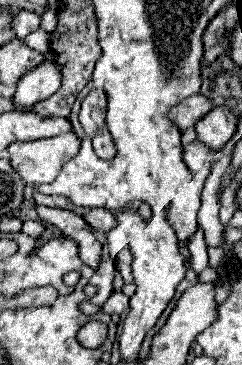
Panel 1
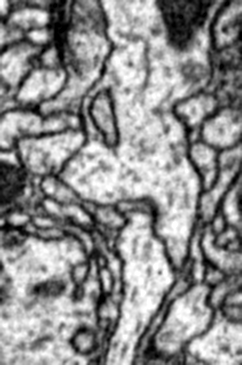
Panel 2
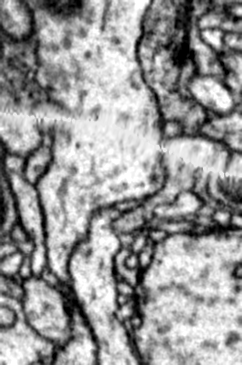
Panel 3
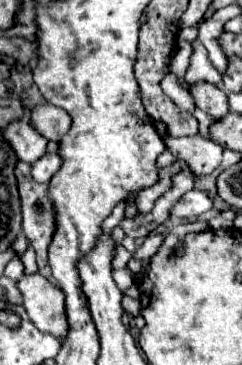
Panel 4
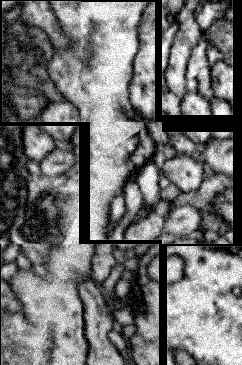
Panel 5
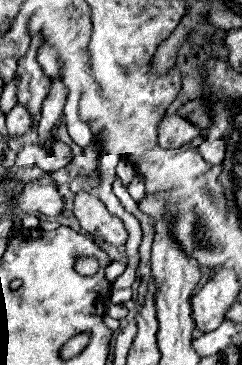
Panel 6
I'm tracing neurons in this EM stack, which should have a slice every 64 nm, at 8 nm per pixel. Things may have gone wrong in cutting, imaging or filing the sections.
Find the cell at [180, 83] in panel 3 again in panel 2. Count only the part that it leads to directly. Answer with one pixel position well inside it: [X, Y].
[52, 57]

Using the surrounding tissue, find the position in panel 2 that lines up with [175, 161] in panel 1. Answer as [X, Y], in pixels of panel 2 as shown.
[184, 155]

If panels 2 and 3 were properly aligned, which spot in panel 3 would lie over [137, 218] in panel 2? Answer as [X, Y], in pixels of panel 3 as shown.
[100, 217]

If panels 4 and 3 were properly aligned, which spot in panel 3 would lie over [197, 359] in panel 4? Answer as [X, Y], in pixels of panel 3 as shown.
[193, 358]

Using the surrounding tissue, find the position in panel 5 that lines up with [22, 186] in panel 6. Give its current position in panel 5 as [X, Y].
[215, 203]

